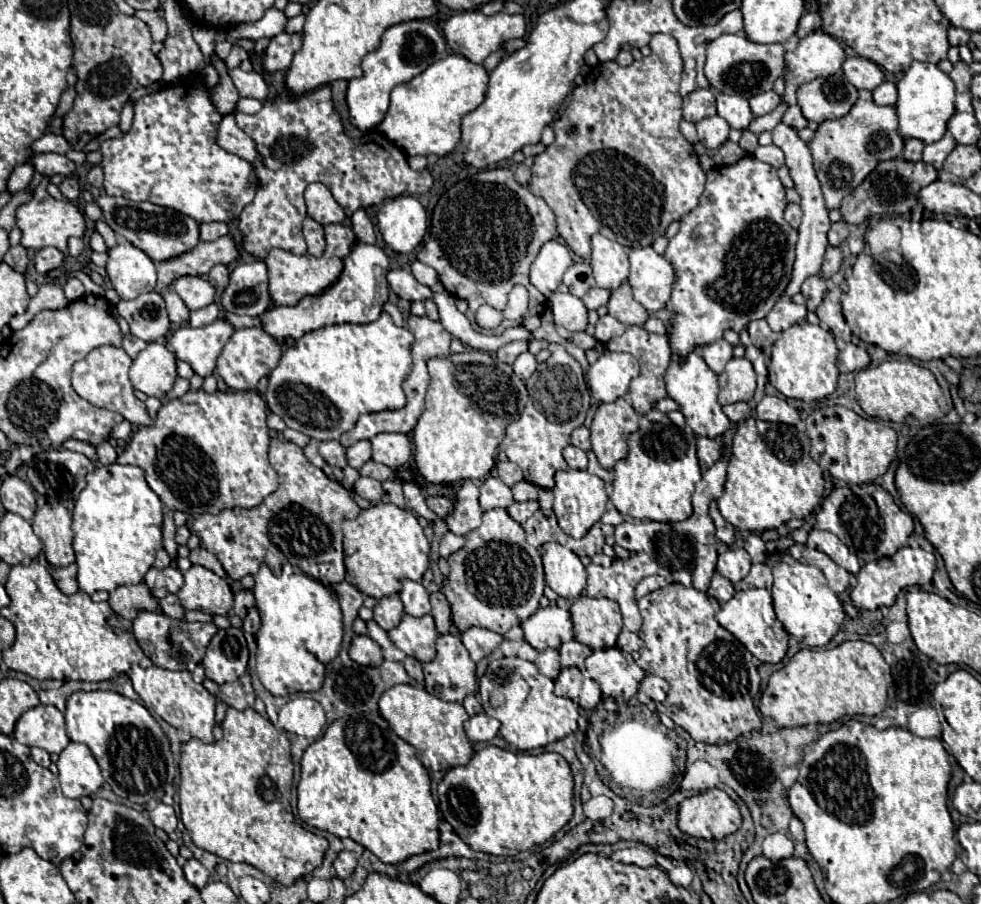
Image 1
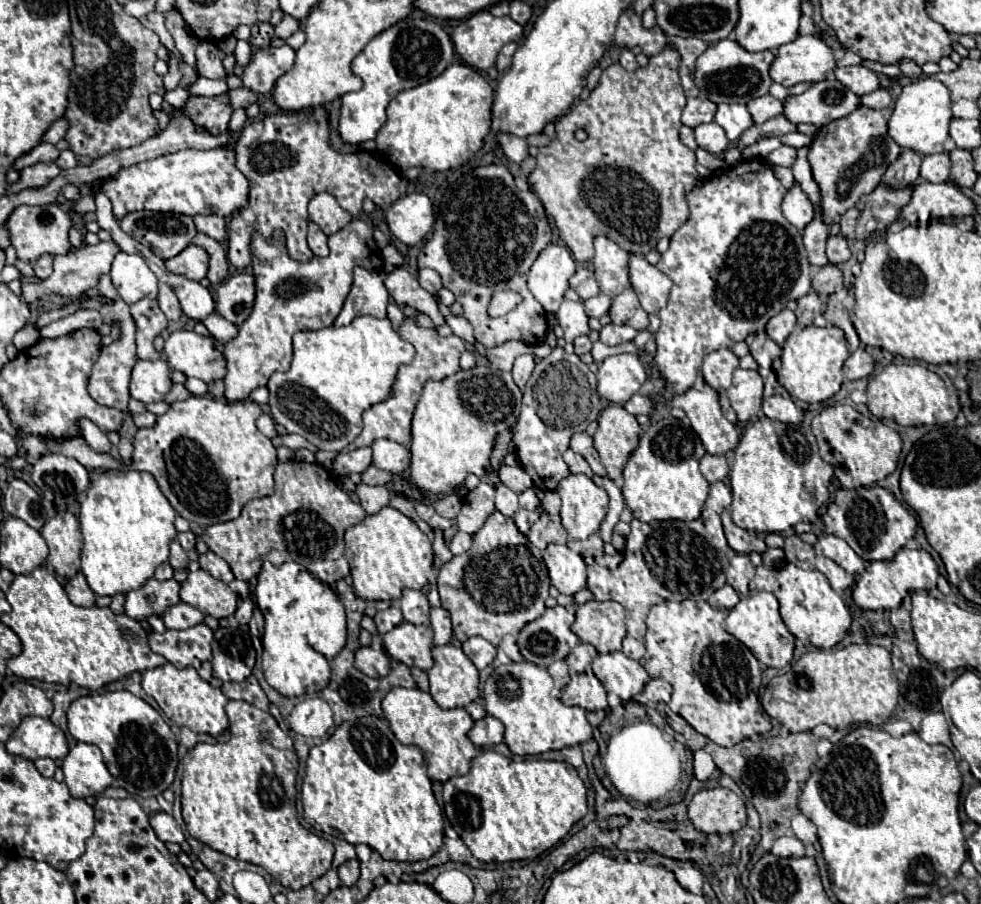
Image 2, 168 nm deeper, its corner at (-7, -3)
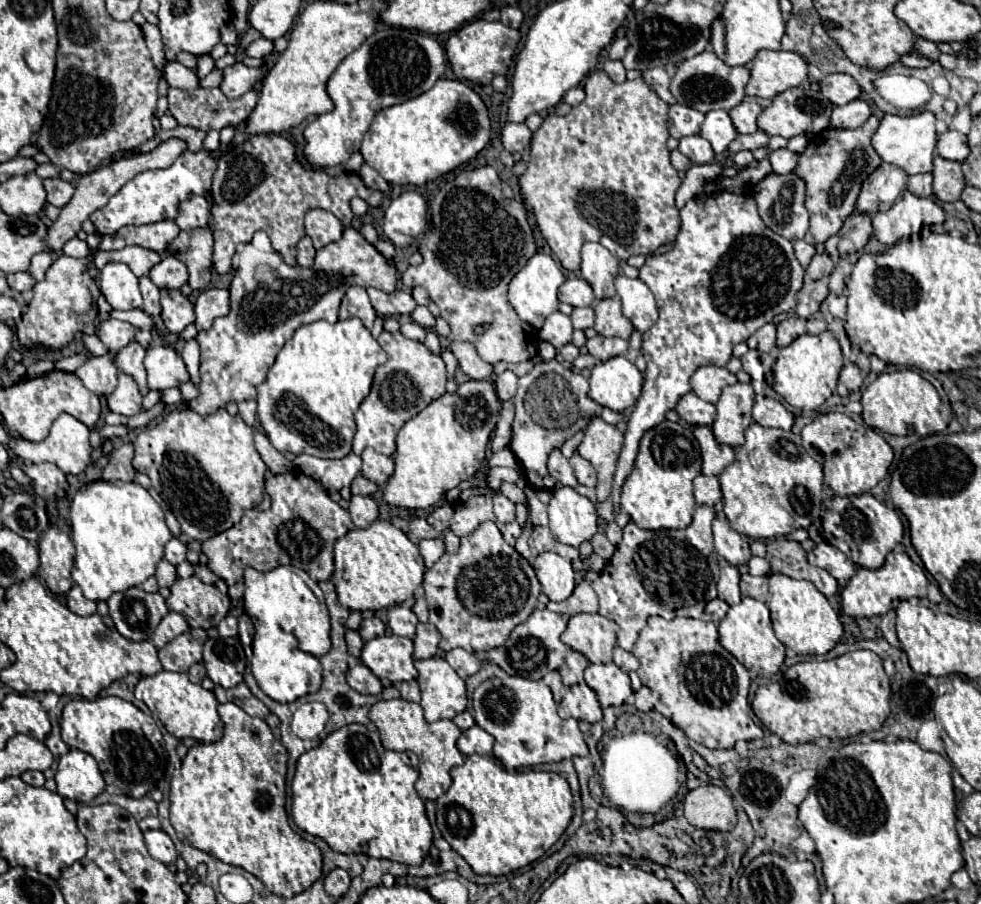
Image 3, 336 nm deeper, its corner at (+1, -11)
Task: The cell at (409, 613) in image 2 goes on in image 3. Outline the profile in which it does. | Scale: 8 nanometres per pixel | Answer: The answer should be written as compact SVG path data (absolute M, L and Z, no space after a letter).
M401 604L393 606L389 610L389 628L393 630L393 634L397 636L407 636L413 638L415 636L415 626L417 626L417 616L411 608L405 608Z

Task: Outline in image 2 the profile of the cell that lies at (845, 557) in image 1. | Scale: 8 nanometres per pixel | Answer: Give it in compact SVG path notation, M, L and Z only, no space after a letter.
M831 534L820 536L814 545L814 550L817 555L831 558L833 562L837 562L841 568L845 568L853 576L859 576L865 570L863 560L853 552L853 548L843 538L837 538Z

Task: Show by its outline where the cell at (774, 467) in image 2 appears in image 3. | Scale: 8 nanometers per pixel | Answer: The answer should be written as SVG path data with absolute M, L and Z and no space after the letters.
M753 422L745 430L745 444L735 448L735 462L719 474L719 482L723 490L723 510L731 528L751 540L769 540L787 536L797 528L809 528L821 514L823 466L805 452L801 436L781 428L765 428Z

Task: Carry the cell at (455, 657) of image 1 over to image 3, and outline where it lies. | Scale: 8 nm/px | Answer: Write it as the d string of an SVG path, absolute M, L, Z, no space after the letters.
M427 658L415 660L419 670L419 688L421 688L421 708L427 722L441 718L455 718L467 706L465 682L455 674L445 658Z

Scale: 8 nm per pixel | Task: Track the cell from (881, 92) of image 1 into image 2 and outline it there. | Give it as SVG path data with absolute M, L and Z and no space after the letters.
M877 88L871 94L861 96L861 104L867 108L887 108L887 106L891 106L891 96L887 90Z

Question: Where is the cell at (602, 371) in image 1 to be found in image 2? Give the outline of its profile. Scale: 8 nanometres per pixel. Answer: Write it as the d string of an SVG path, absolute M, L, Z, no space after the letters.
M617 354L603 360L597 370L597 392L601 398L625 404L633 394L639 392L647 380L647 372L635 354Z

